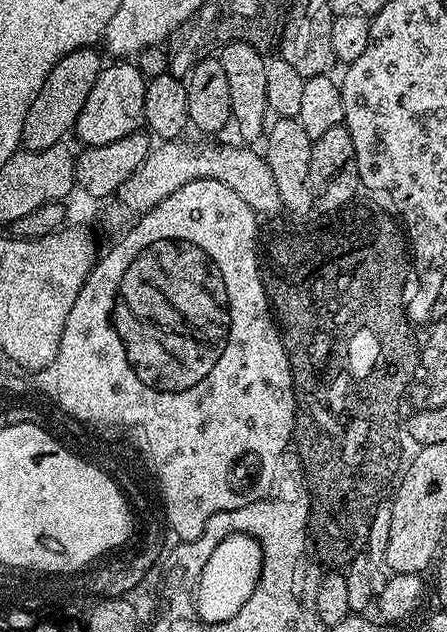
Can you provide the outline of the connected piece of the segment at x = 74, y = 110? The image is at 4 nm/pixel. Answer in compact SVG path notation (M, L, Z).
M93 47L79 48L78 51L68 54L48 74L44 86L36 94L36 98L28 106L22 126L21 147L28 152L39 152L51 148L53 144L63 143L65 132L69 133L84 102L90 93L90 87L98 80L98 73L102 64Z

